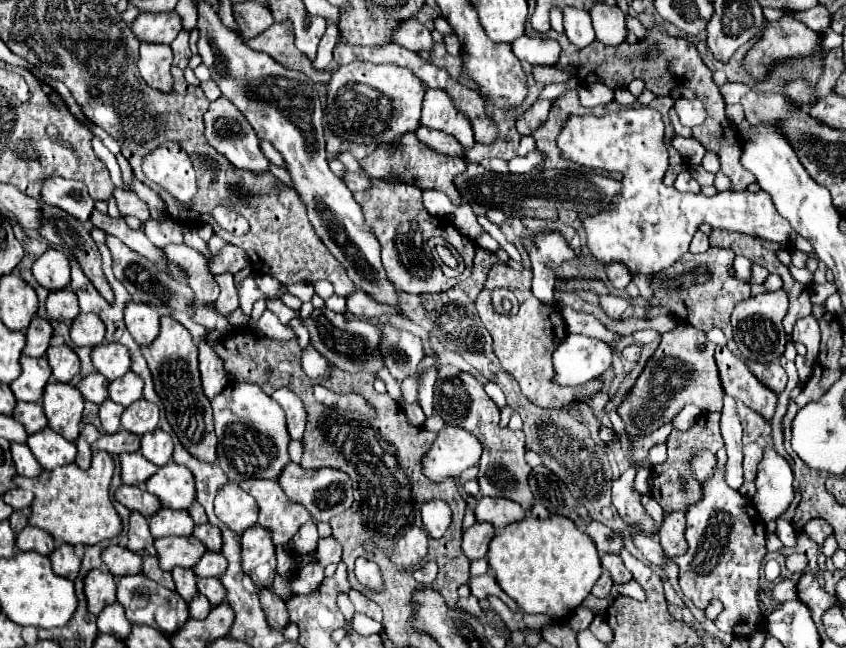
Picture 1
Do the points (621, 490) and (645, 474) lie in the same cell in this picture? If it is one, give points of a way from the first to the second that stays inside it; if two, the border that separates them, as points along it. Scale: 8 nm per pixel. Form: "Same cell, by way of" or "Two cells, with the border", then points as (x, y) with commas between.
Two cells, with the border (638, 466), (637, 477), (635, 477), (635, 489), (642, 494)

